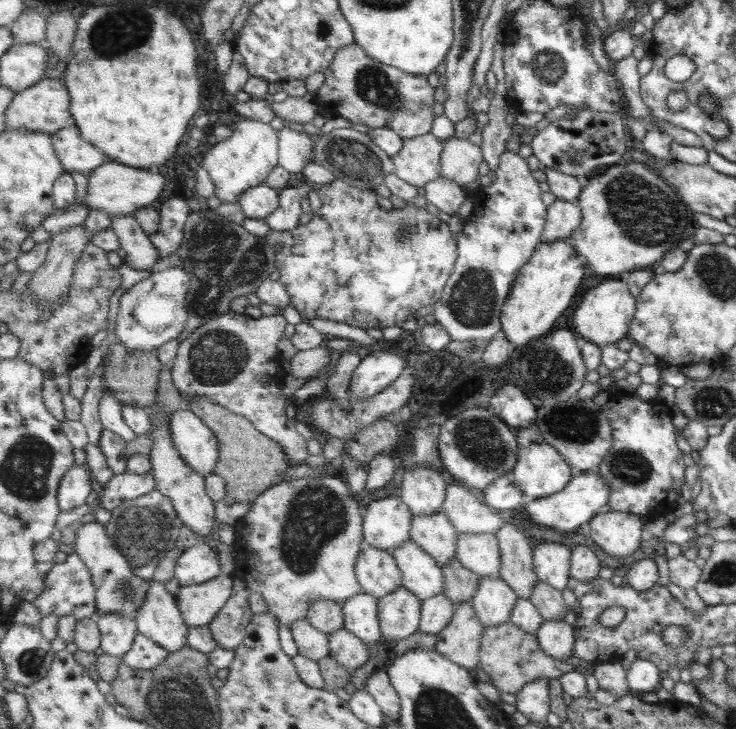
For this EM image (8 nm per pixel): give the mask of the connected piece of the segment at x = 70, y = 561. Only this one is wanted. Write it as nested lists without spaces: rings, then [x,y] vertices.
[[[74,551],[68,554],[65,561],[54,564],[45,574],[45,590],[41,596],[33,602],[41,618],[49,615],[61,617],[73,615],[77,620],[96,618],[96,585],[92,581],[92,571],[83,562],[83,559]]]

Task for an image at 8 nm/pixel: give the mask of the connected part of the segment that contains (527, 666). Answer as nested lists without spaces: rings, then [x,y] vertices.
[[[511,620],[503,625],[483,627],[479,648],[479,664],[476,668],[480,675],[489,680],[493,686],[503,692],[515,695],[527,682],[536,678],[558,678],[572,670],[590,671],[593,664],[582,664],[577,660],[558,661],[547,656],[536,641],[534,634],[527,634],[515,626]]]

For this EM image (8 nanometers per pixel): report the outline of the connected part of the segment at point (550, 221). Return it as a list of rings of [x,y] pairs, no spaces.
[[[555,199],[546,207],[546,222],[541,231],[539,242],[564,240],[581,223],[581,214],[577,205]]]

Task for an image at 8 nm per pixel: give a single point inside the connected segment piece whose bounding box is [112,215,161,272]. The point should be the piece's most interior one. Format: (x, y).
(141, 254)

